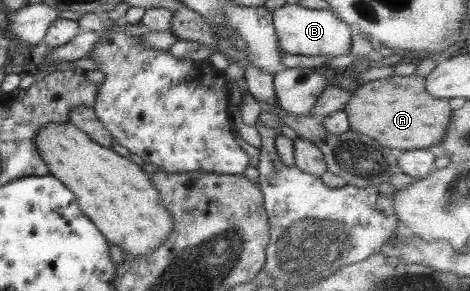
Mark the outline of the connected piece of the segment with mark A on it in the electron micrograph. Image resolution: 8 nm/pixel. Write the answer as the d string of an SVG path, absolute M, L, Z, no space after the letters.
M387 76L368 81L350 89L349 97L342 107L346 113L348 129L373 139L391 150L407 151L425 149L439 143L449 119L449 103L445 99L433 99L423 91L423 81L419 76Z

